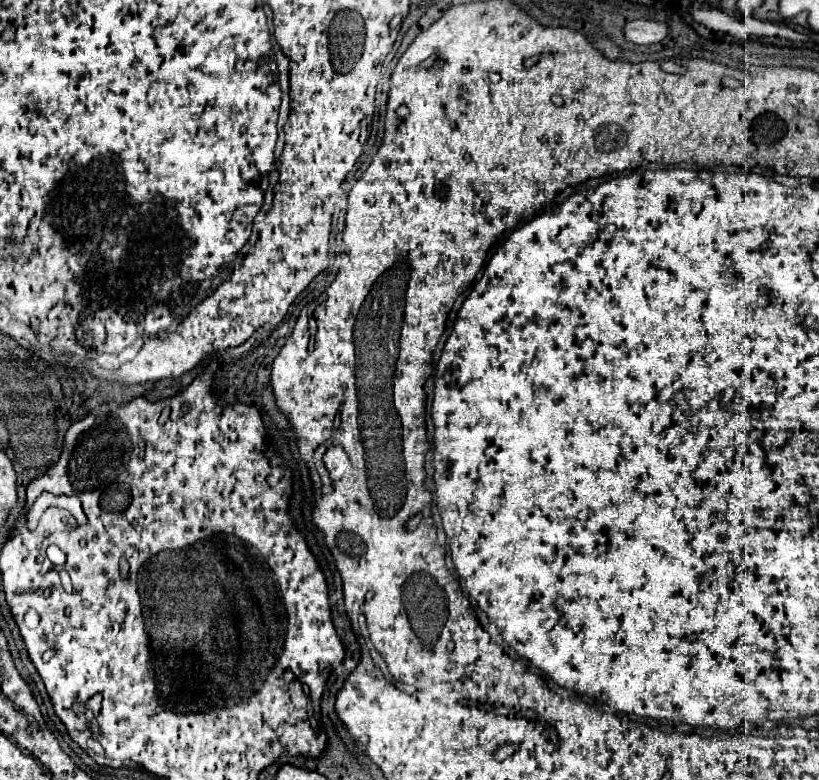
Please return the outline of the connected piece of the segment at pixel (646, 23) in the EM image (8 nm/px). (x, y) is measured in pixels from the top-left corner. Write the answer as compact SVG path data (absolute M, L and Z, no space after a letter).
M649 19L629 21L623 27L625 39L635 43L635 45L653 45L653 43L659 43L661 39L667 37L667 33L669 33L669 27L665 23L649 21Z

